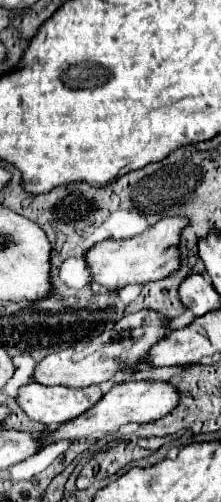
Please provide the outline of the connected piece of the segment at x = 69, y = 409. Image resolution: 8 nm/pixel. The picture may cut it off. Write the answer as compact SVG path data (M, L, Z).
M30 382L20 386L16 402L28 418L56 428L64 420L72 420L86 412L96 400L100 400L100 396L102 390L98 386L74 390L66 386L44 386Z

